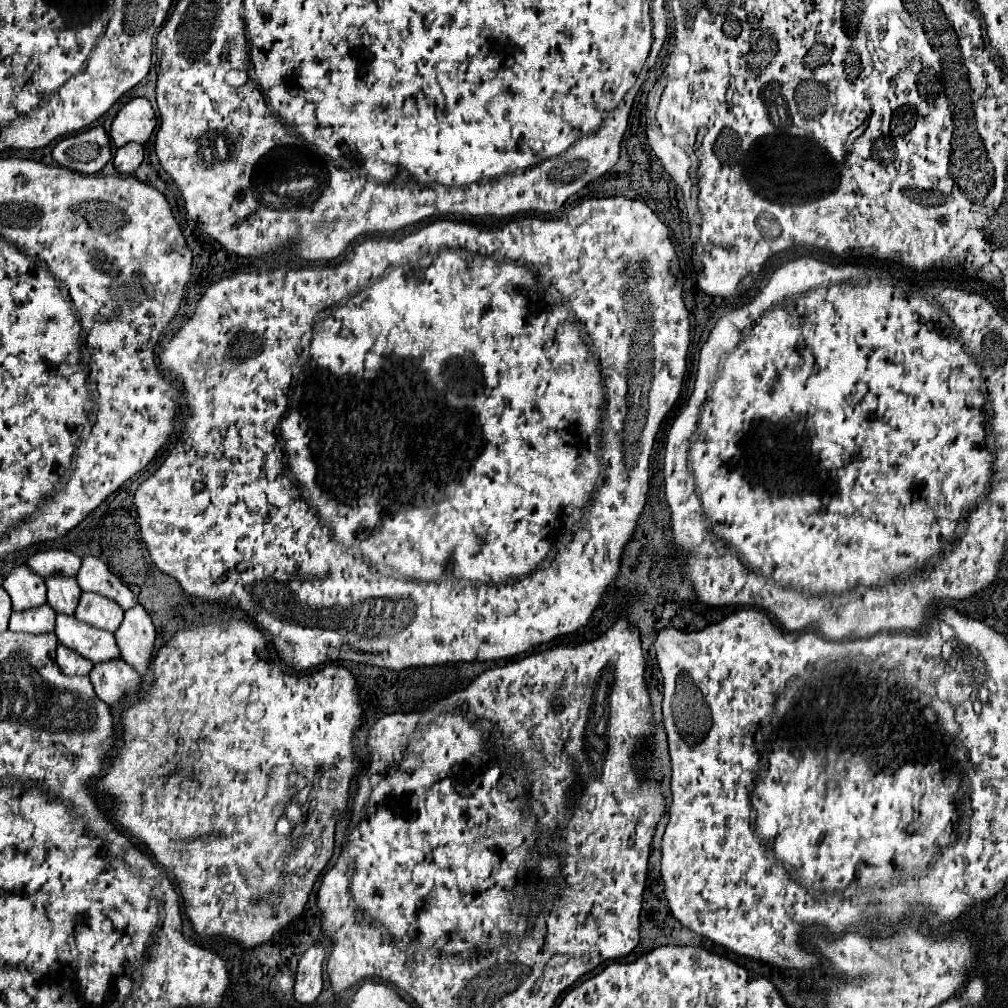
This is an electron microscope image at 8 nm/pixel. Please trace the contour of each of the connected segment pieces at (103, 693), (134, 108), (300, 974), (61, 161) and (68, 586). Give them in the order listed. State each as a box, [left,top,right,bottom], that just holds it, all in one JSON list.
[[89,659,141,705],[109,97,157,147],[295,939,331,1003],[53,127,111,175],[45,577,81,615]]

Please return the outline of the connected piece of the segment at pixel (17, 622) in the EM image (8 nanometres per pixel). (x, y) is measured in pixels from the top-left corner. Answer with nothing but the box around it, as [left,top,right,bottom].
[9,603,55,633]

